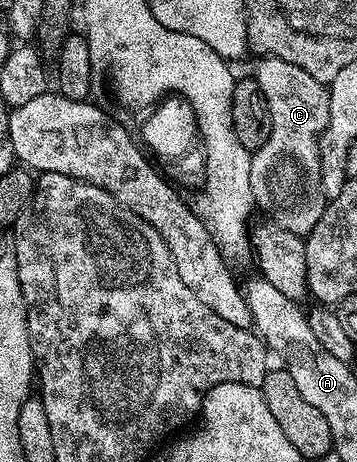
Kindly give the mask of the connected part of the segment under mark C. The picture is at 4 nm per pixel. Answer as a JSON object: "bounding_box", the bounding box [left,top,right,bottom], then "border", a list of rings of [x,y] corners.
{"bounding_box":[249,57,329,235],"border":[[[264,57],[258,63],[259,70],[254,70],[253,76],[267,100],[271,112],[271,130],[269,139],[265,139],[262,147],[251,154],[249,183],[255,196],[256,206],[260,210],[263,208],[270,220],[285,227],[285,231],[306,235],[319,222],[325,208],[325,194],[321,188],[319,137],[329,121],[329,89],[317,79],[313,79],[313,75],[301,71],[301,67],[285,63],[285,59]]]}

